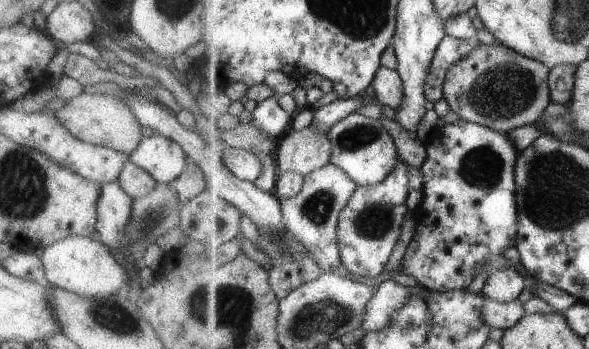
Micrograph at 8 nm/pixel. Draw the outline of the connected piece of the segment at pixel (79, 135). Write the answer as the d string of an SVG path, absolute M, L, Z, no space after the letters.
M80 93L69 98L62 108L53 113L57 121L74 138L96 146L108 147L127 155L138 146L143 137L140 131L141 124L135 119L125 102L114 95Z

